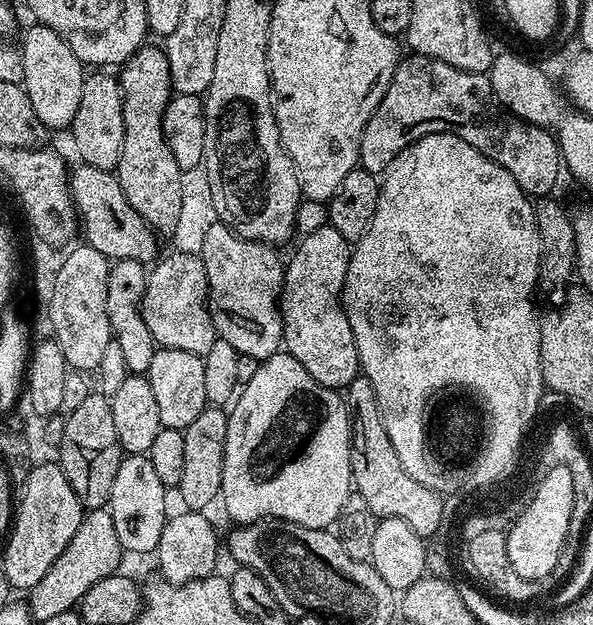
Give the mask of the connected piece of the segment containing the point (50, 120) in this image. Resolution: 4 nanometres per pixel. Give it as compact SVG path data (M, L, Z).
M39 22L33 25L33 28L25 30L24 45L20 44L18 48L24 61L22 85L34 106L34 113L47 129L71 129L74 114L78 114L78 106L82 102L85 65L81 64L74 50L70 50L70 46L66 46L66 42L50 30L50 26Z

